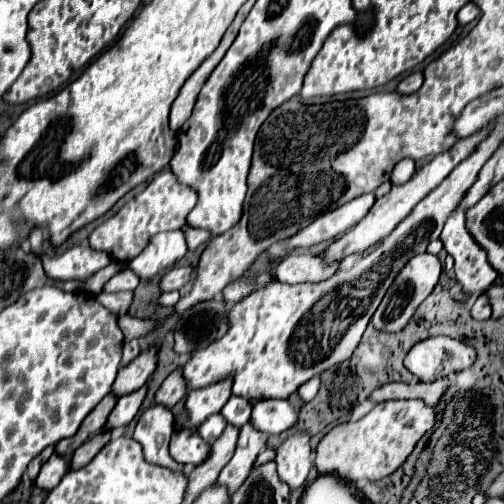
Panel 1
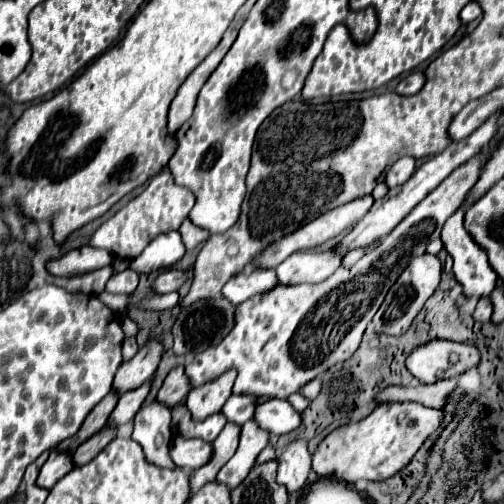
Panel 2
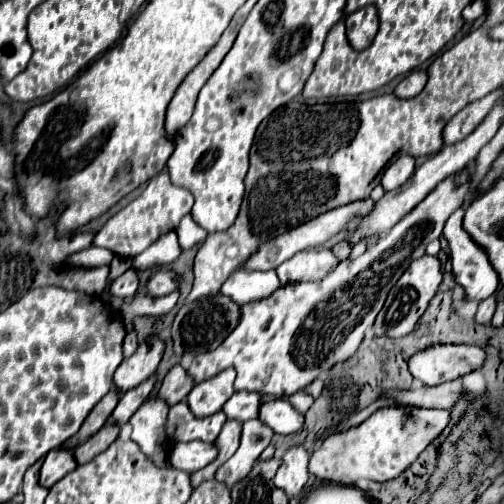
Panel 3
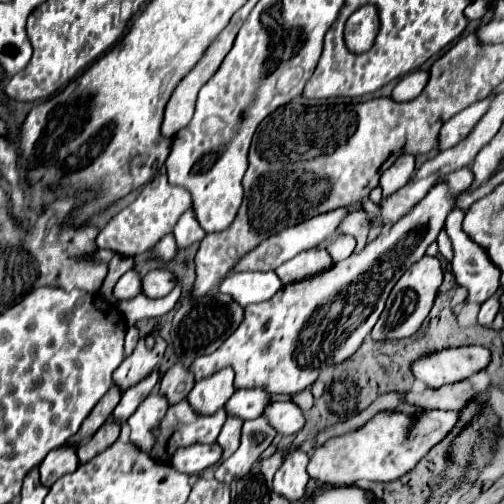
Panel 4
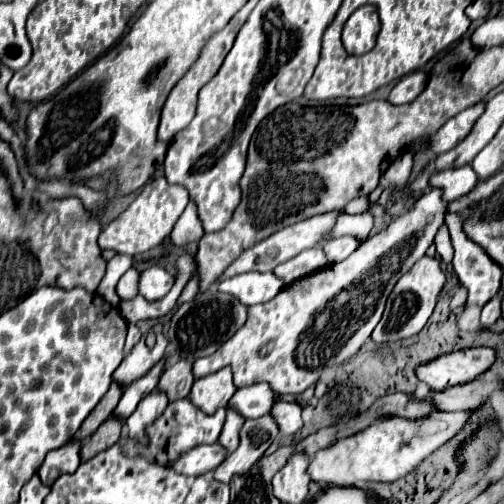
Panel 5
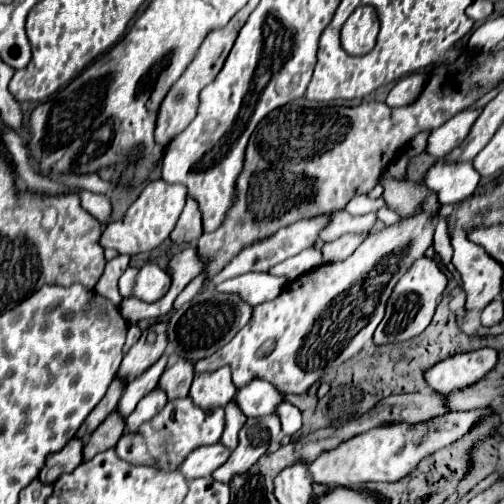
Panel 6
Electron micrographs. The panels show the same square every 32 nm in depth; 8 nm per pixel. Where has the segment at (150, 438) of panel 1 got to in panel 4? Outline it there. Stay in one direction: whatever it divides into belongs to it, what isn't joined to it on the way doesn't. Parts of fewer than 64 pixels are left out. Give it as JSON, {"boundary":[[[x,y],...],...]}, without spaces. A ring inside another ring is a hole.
{"boundary":[[[152,392],[150,396],[146,396],[142,400],[142,404],[138,406],[138,410],[128,418],[128,424],[130,424],[130,440],[142,452],[150,452],[152,450],[152,446],[154,446],[152,430],[164,418],[166,408],[168,408],[168,400],[162,394]]]}

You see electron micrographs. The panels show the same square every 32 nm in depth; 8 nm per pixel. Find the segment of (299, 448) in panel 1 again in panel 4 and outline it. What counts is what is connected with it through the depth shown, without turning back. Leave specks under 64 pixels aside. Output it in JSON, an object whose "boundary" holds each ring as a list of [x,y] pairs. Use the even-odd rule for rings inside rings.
{"boundary":[[[302,450],[288,452],[282,468],[274,476],[274,492],[284,496],[290,502],[298,502],[306,496],[306,484],[308,484],[308,454]]]}

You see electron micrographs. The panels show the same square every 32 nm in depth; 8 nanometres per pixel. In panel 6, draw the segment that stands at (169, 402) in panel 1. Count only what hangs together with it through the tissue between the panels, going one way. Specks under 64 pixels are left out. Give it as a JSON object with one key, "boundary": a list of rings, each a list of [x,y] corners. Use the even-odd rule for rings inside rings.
{"boundary":[[[178,360],[164,370],[158,386],[168,394],[170,400],[184,398],[188,396],[192,378],[194,378],[194,364],[188,360]]]}

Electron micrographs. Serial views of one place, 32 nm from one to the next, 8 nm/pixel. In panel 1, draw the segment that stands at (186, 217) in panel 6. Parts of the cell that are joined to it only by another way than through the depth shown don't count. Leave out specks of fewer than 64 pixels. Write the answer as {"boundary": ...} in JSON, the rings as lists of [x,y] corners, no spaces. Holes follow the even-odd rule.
{"boundary":[[[188,224],[182,228],[184,236],[186,236],[186,244],[188,244],[188,250],[196,250],[200,244],[204,244],[211,238],[208,230],[198,230],[198,228],[190,228]]]}

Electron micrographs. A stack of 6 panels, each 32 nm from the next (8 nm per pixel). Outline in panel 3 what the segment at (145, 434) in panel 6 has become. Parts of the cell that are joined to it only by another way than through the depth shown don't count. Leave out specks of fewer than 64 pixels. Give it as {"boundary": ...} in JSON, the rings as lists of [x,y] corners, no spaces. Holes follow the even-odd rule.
{"boundary":[[[186,400],[178,402],[176,406],[170,408],[168,412],[168,424],[166,424],[166,432],[168,432],[168,452],[170,446],[178,444],[178,442],[192,442],[192,440],[202,440],[202,442],[214,442],[220,434],[222,424],[226,422],[224,412],[216,412],[212,416],[206,418],[196,418]],[[172,432],[172,438],[170,438]]]}

